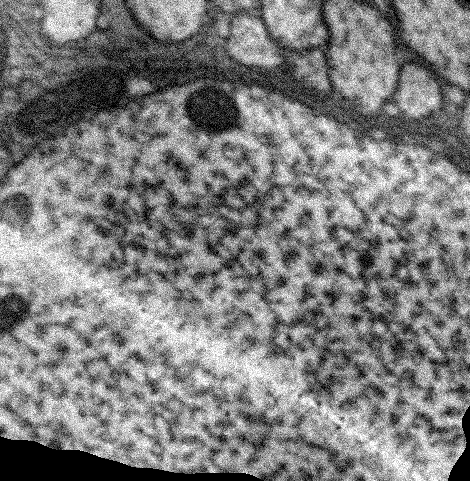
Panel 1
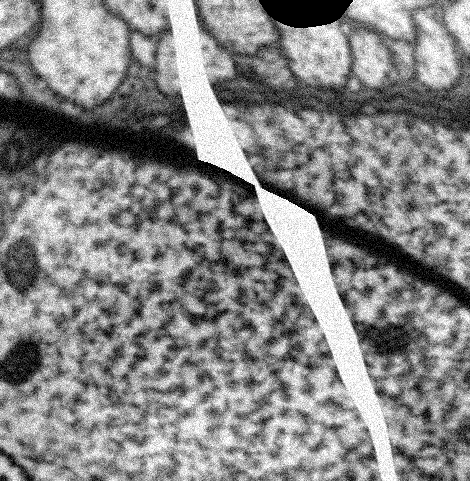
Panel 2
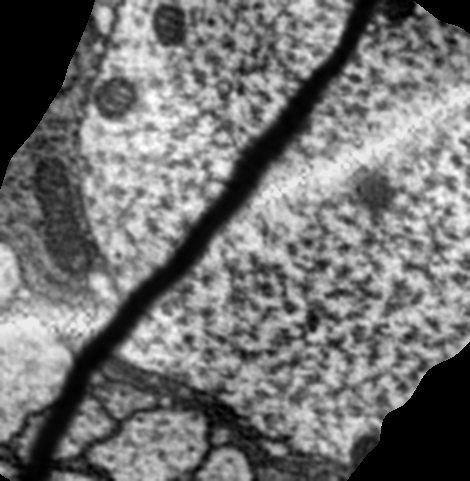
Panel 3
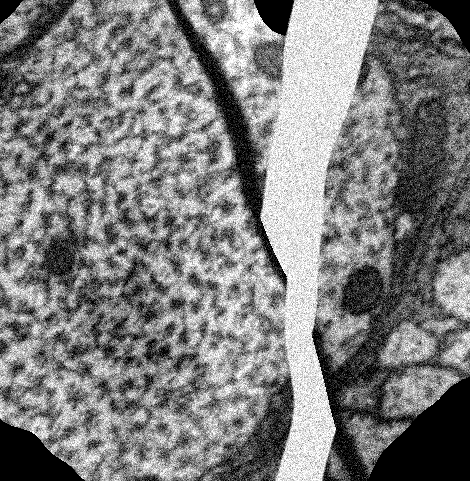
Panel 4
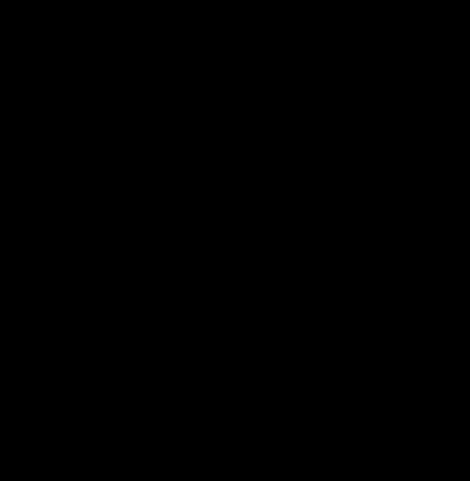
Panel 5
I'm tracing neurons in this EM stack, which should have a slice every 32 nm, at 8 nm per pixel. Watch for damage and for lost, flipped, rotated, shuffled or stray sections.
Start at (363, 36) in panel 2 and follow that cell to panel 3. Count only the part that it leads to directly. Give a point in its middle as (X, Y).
(228, 468)

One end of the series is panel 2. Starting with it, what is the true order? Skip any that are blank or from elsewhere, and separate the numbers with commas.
2, 4, 1, 3

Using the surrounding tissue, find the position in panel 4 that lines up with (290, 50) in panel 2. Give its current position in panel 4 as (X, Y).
(362, 419)

